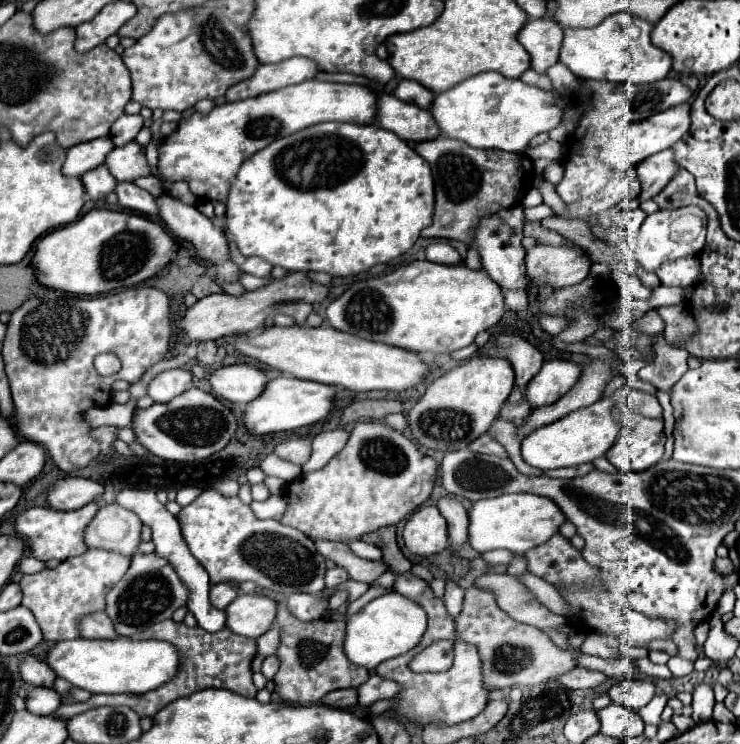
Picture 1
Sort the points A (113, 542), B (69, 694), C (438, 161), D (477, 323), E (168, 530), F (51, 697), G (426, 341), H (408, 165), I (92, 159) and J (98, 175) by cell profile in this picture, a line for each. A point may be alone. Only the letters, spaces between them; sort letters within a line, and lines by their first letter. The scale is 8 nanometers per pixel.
A
B
C
D G
E
F
H
I
J

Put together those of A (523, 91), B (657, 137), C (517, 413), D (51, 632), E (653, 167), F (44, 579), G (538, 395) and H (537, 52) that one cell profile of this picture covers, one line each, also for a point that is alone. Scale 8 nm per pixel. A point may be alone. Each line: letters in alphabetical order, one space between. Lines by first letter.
A
B
C
D F
E
G
H

